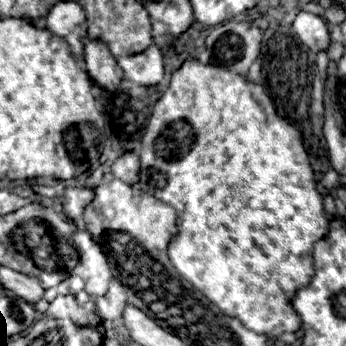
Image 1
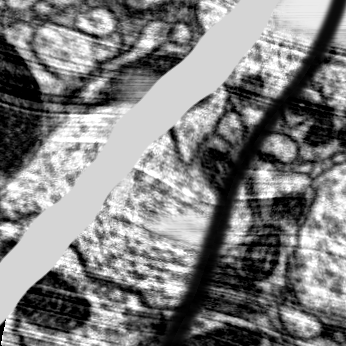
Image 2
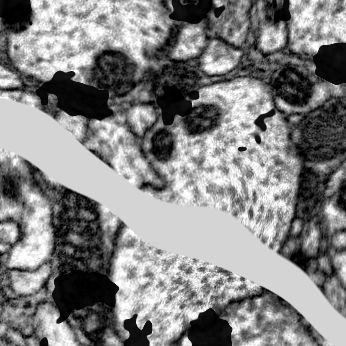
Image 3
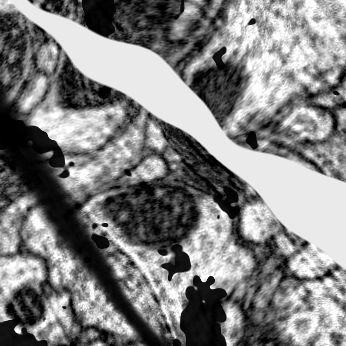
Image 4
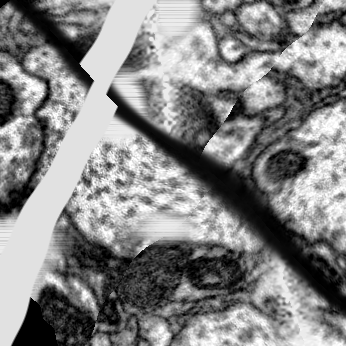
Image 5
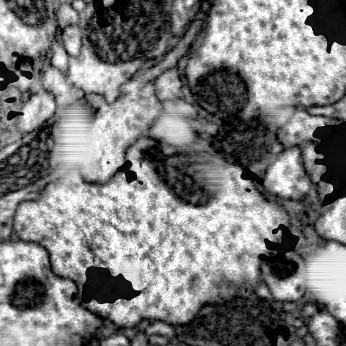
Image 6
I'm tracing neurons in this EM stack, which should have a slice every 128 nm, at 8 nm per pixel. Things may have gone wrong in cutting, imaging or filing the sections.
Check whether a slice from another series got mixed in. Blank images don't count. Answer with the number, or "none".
none

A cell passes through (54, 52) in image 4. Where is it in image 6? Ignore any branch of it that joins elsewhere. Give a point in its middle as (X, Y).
(67, 15)

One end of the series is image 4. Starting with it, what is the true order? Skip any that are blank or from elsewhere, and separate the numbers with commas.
4, 6, 1, 3, 5, 2

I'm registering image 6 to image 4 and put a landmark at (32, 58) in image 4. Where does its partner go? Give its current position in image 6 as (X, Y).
(59, 16)

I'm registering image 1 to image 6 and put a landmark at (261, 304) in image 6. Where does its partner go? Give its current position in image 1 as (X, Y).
(272, 54)

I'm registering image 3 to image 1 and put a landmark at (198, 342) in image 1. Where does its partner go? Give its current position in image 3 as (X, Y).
(85, 345)

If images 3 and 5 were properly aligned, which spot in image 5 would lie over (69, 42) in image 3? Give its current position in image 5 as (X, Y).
(338, 150)

